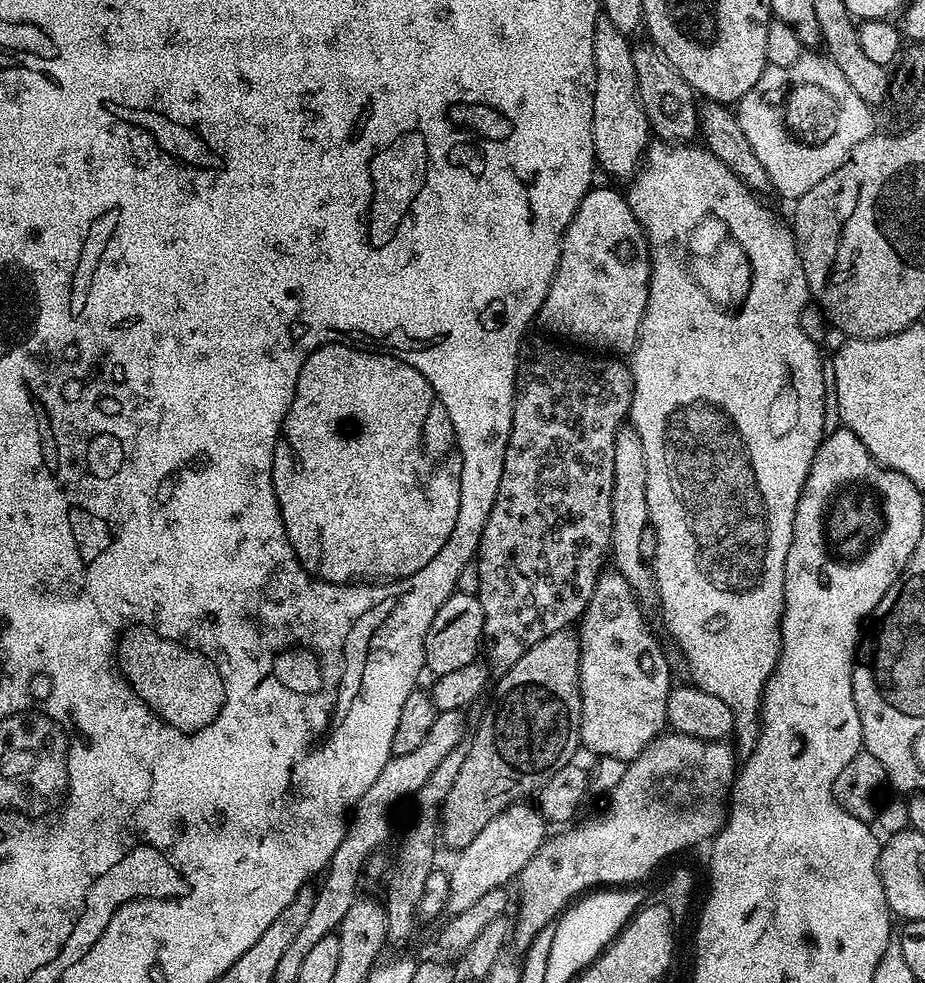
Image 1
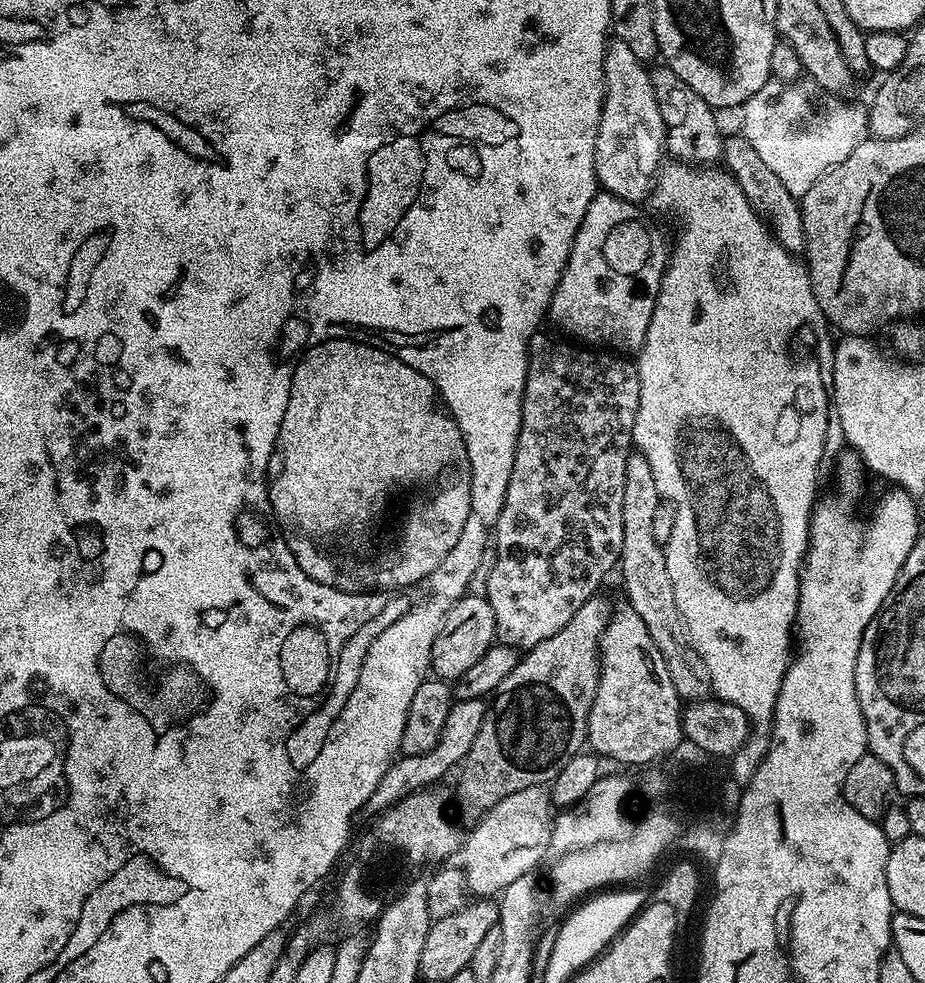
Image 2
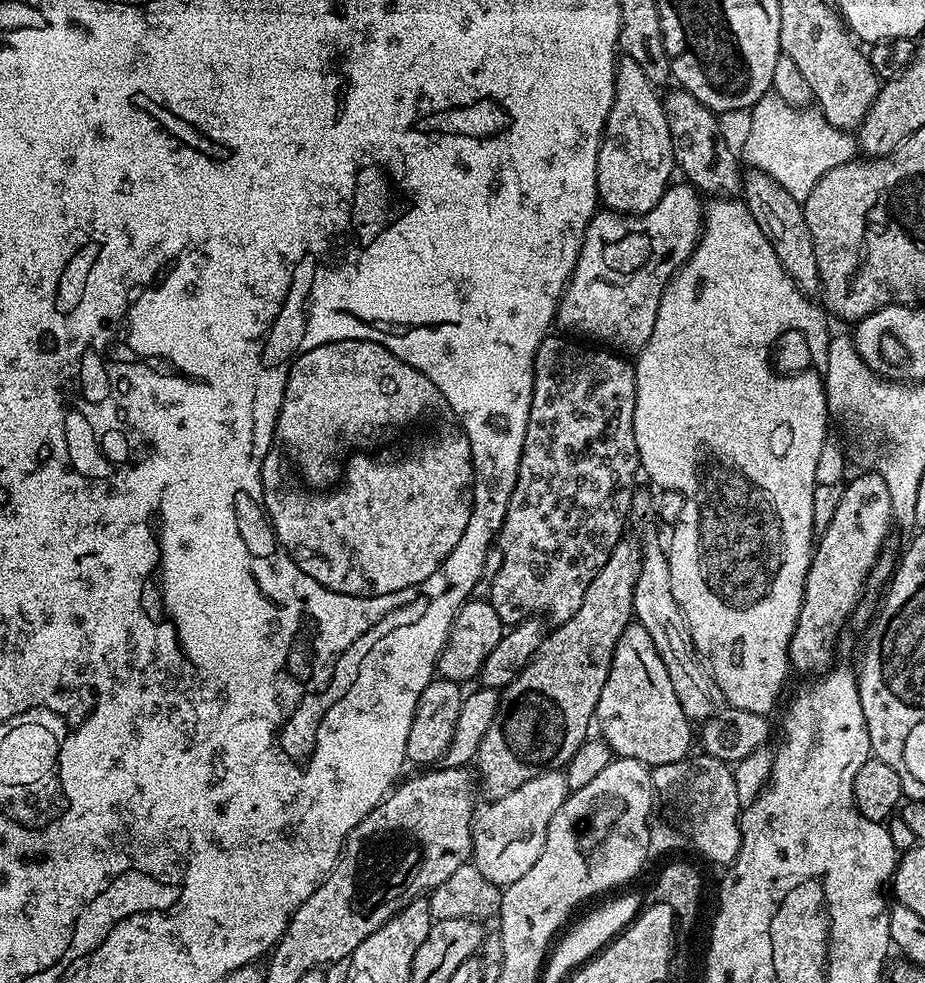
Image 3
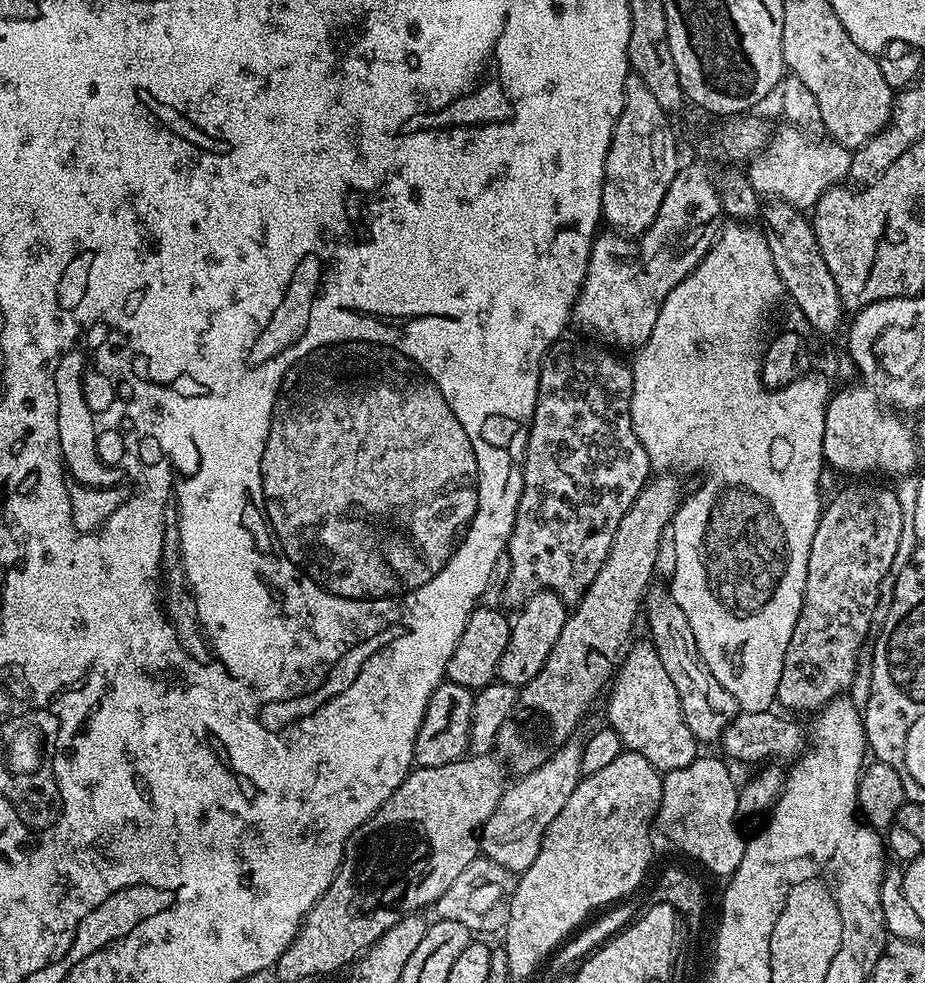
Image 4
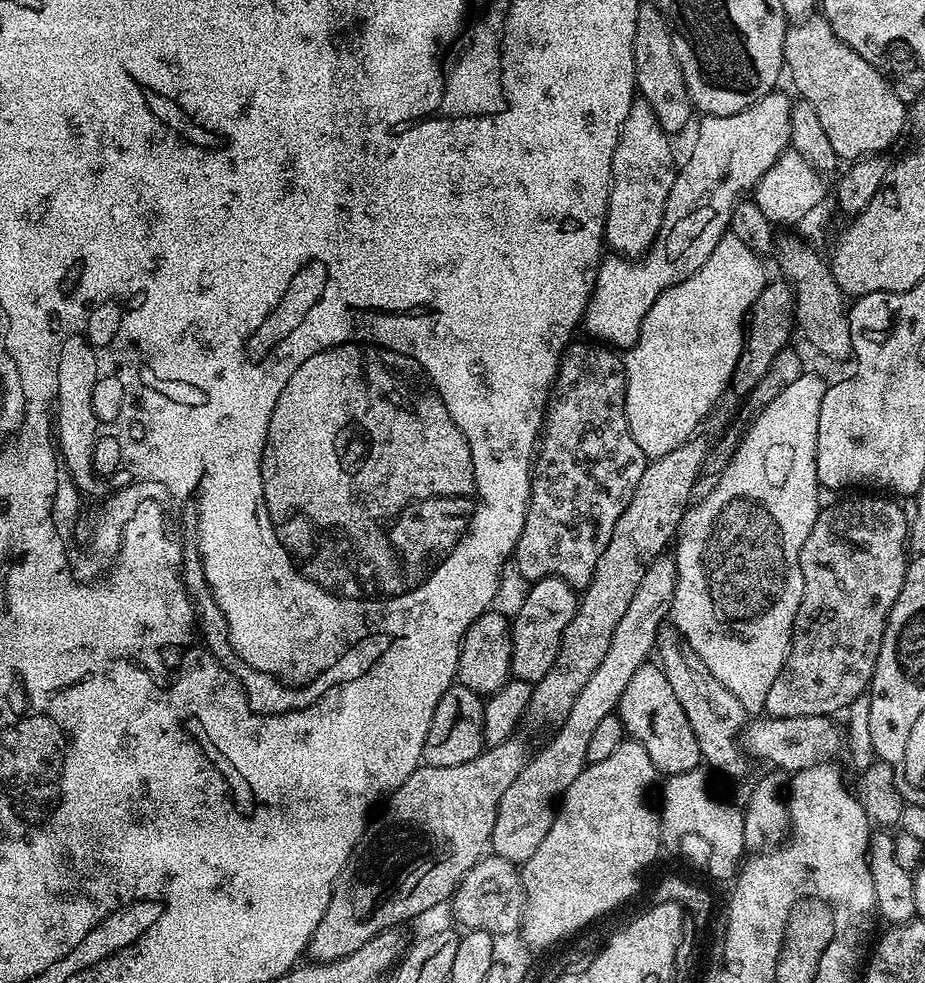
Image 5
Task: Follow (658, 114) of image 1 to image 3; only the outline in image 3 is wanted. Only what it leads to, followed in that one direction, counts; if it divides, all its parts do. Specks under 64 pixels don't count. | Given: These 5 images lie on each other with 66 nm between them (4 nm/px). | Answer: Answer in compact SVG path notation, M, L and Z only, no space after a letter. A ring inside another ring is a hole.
M675 90L669 96L663 97L665 116L669 122L670 134L673 138L673 154L679 171L684 171L683 179L693 188L709 197L716 198L721 194L736 194L743 189L744 177L742 175L741 161L720 144L720 124L717 113L702 106L698 98L694 98L686 91Z

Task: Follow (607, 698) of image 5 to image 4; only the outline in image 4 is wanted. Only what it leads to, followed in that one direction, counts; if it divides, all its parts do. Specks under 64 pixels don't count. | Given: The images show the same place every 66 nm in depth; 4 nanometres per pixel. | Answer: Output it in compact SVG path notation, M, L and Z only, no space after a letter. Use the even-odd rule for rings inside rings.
M574 735L563 744L542 766L532 772L523 773L516 781L505 787L502 798L484 823L484 831L480 833L480 851L488 859L498 862L513 874L526 871L530 862L538 858L538 850L544 841L546 830L550 822L566 806L566 798L574 794L576 784L582 778L580 763L584 740L579 735Z

